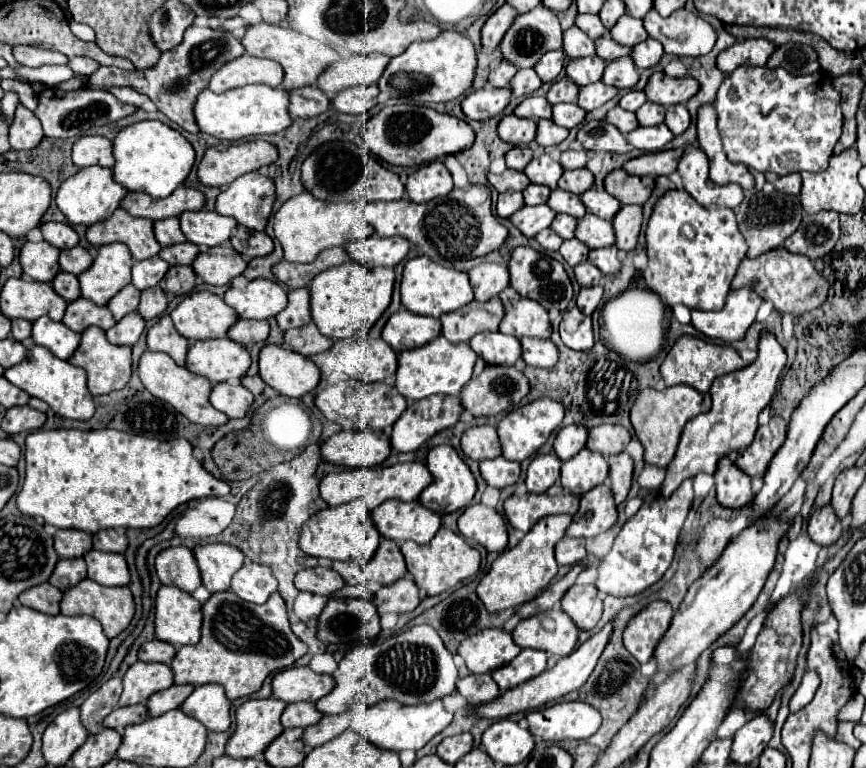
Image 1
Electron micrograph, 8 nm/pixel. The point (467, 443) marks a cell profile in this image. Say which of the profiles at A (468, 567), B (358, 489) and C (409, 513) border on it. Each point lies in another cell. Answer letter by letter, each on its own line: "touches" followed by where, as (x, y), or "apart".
A: apart
B: apart
C: apart

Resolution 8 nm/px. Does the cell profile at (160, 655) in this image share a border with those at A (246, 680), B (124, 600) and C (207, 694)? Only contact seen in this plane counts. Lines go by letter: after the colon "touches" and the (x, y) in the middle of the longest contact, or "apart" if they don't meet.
A: touches (173, 656)
B: apart
C: apart

